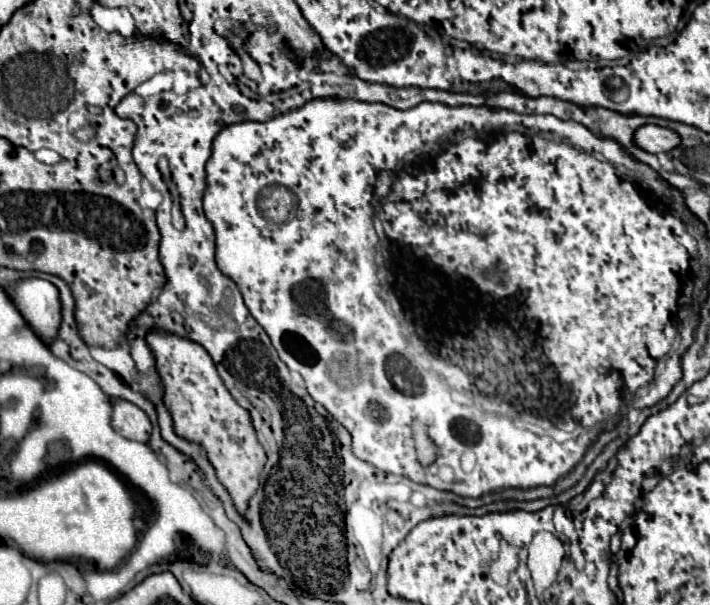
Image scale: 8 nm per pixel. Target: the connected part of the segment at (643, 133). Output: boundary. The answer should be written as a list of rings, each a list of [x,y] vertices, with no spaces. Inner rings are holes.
[[[652,124],[640,126],[634,134],[634,140],[640,148],[644,148],[652,154],[670,152],[680,146],[680,136],[676,136],[676,132],[672,132],[670,128],[660,128],[660,126],[652,126]]]

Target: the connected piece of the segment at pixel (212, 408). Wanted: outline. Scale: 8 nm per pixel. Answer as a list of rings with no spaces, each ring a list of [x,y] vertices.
[[[162,332],[150,334],[148,344],[154,352],[156,366],[166,388],[164,402],[172,412],[174,430],[180,436],[204,446],[210,462],[216,468],[216,476],[230,492],[236,510],[244,512],[250,496],[258,488],[258,478],[266,460],[266,454],[256,440],[248,412],[238,406],[224,388],[212,358],[200,344]]]

